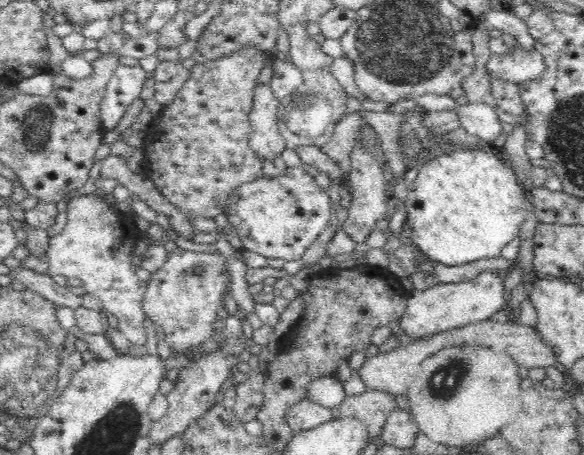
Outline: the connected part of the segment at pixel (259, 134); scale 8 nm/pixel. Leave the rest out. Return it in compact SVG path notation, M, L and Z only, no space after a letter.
M268 83L258 84L250 112L248 143L262 163L281 157L282 151L287 148L285 138L278 131L279 111L279 99L272 94Z

